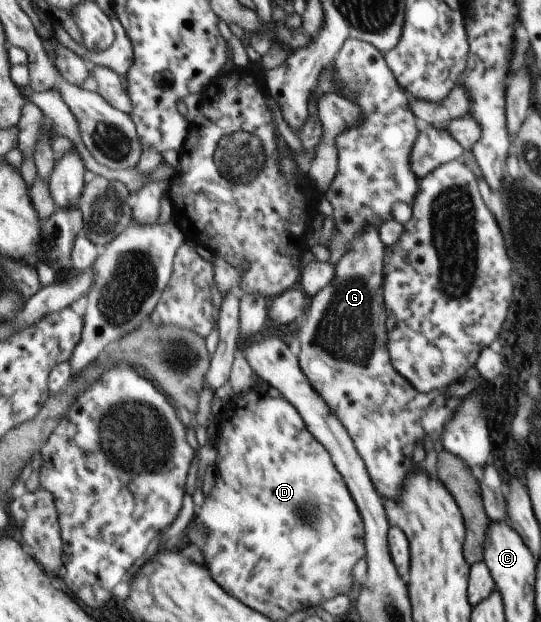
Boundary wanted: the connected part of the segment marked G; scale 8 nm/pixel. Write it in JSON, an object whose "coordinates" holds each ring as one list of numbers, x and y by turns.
{"coordinates":[[367,224,351,241,348,250,336,261,334,265,333,279,322,289,308,300,305,316,300,319,297,327,296,336,299,341,299,354,297,355,298,364,307,378,309,385,323,398,328,408,337,419,343,424,347,435,350,436,358,454,362,457,366,471,370,476,371,483,374,485,379,497,392,498,397,494,397,487,403,483,405,473,409,472,409,449,413,449,415,441,423,441,424,437,430,437,432,441,439,439,440,434,445,429,445,425,453,417,453,413,458,409,459,402,466,397,451,398,444,394,445,390,433,390,429,393,419,393,408,380,395,372,387,351,387,334,385,327,385,312,383,309,382,292,382,261,384,254,384,243,378,235,378,230,371,224]]}

